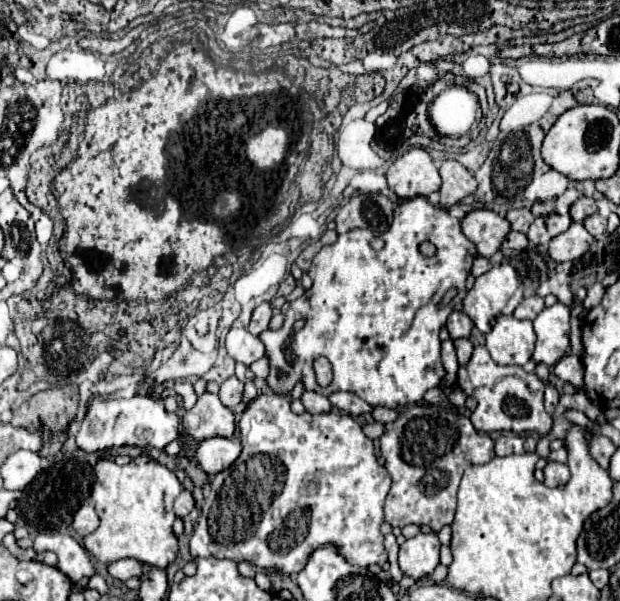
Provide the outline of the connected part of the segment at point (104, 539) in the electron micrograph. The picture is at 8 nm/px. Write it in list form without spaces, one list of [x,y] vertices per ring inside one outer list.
[[[98,460],[94,475],[92,500],[100,526],[84,536],[84,548],[104,564],[120,558],[134,558],[142,564],[166,570],[178,554],[178,538],[172,530],[176,520],[172,502],[182,492],[182,484],[176,474],[154,460],[124,466],[112,460]]]

